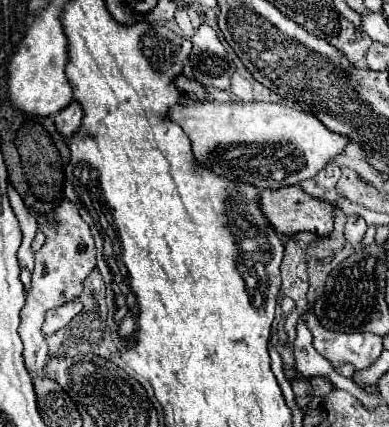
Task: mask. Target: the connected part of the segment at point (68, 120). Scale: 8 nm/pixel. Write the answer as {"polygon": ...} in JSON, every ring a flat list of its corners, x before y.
{"polygon":[[73,102,71,106,63,108,55,118,55,126,57,126,57,132,61,132,63,136,71,136,75,134,75,130,79,128,81,124,81,118,83,118,83,112,81,112,81,106,77,102]]}

